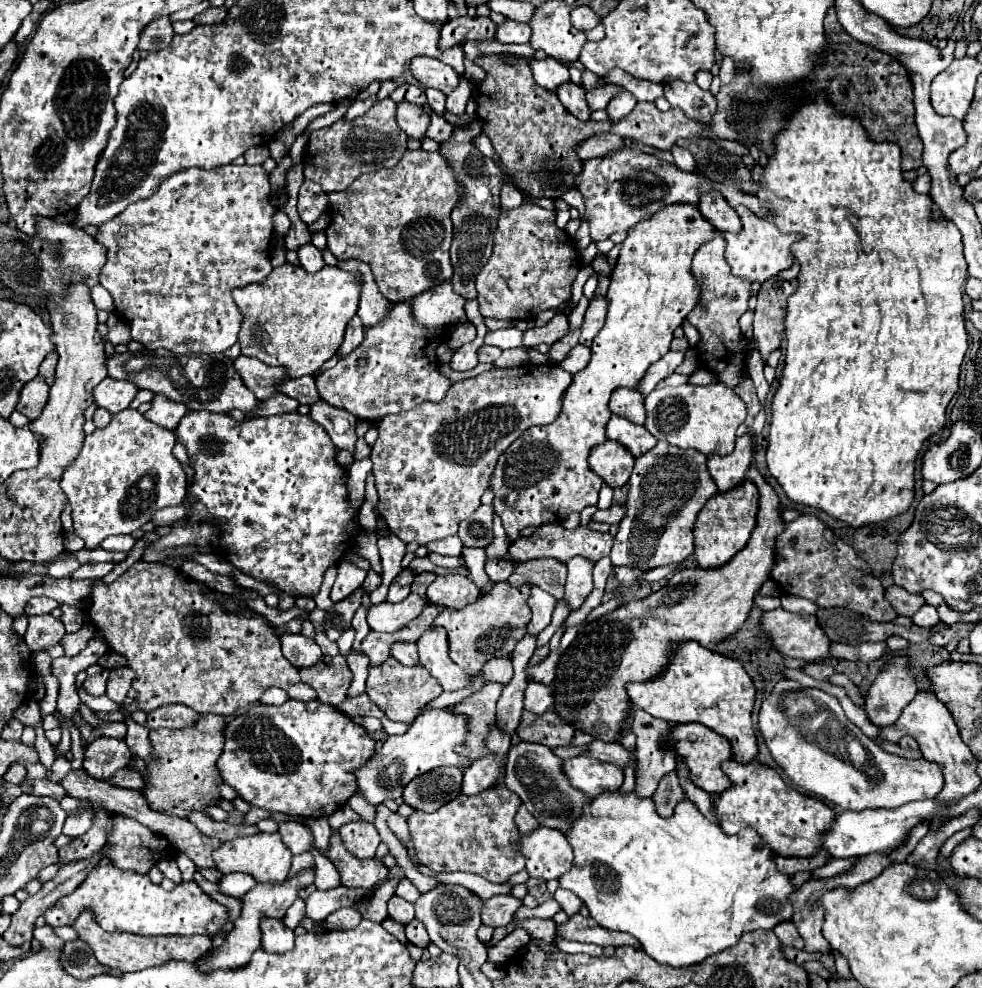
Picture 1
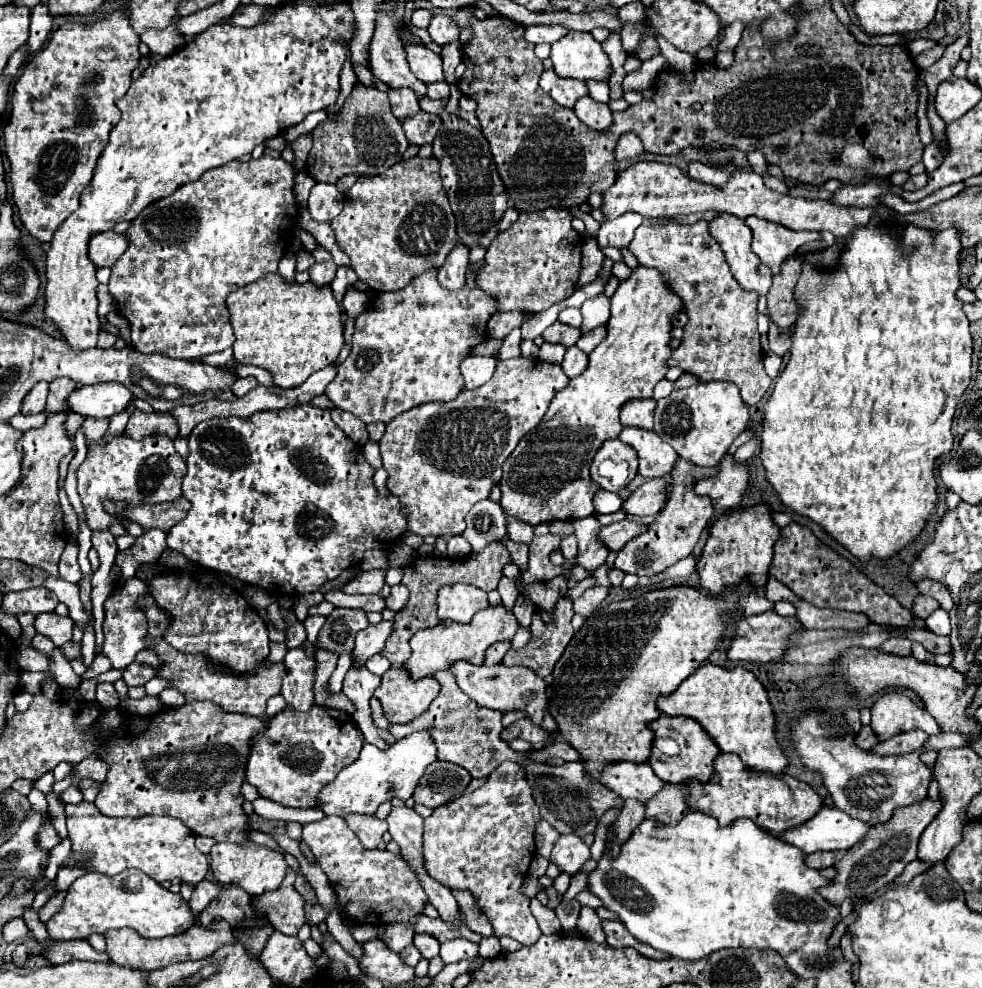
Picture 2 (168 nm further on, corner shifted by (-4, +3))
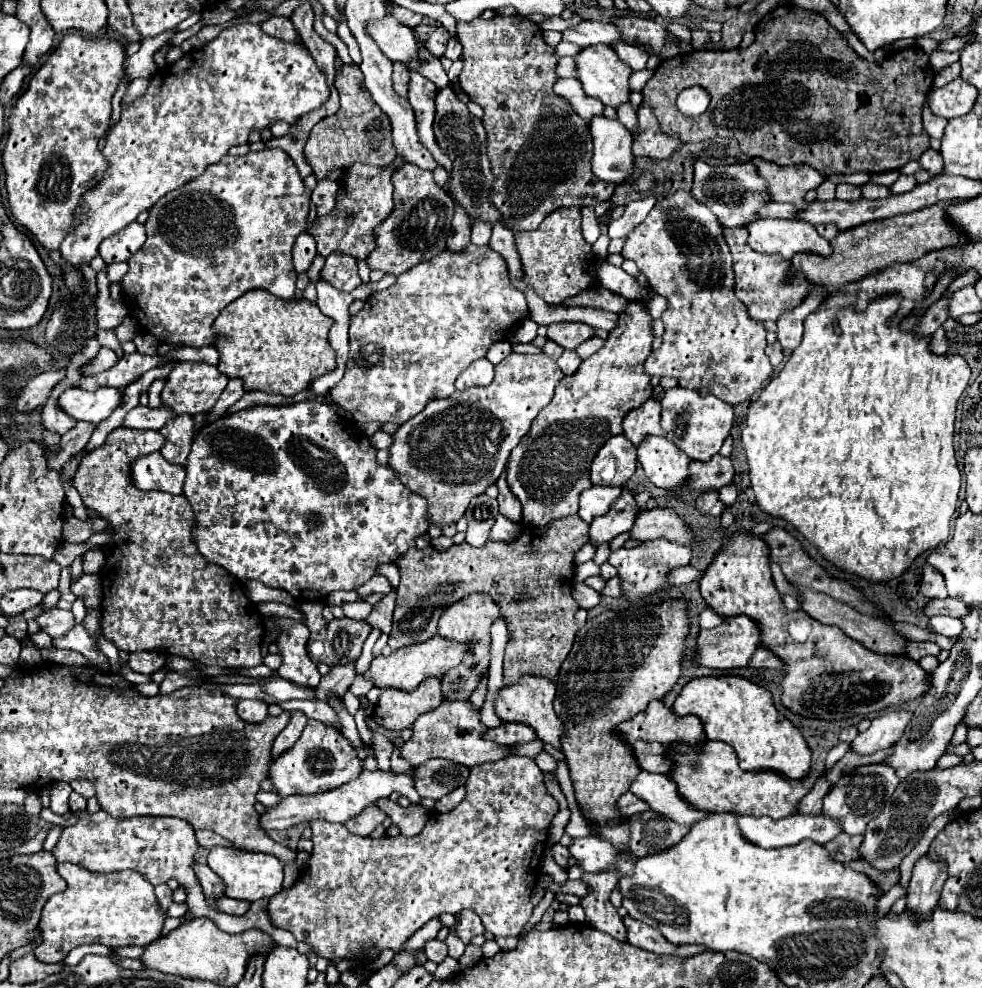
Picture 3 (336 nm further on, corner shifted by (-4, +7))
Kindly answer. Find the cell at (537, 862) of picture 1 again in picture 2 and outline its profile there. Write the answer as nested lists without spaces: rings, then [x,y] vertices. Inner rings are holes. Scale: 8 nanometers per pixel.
[[[562,834],[552,848],[550,862],[566,874],[576,874],[580,866],[590,858],[590,848],[576,834]]]

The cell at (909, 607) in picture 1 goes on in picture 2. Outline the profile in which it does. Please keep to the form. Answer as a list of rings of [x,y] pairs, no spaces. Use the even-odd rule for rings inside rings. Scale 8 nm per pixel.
[[[918,594],[918,596],[914,598],[914,604],[912,604],[912,614],[916,614],[918,618],[928,618],[928,614],[930,614],[932,610],[936,610],[938,606],[940,606],[940,604],[938,604],[934,598]]]

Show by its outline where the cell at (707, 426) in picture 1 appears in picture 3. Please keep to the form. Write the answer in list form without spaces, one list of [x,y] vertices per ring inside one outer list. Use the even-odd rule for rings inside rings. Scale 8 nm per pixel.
[[[678,386],[666,390],[660,404],[662,404],[662,426],[668,432],[668,438],[672,438],[672,442],[676,442],[676,446],[680,446],[680,450],[684,450],[692,460],[708,462],[708,458],[712,458],[720,450],[722,442],[726,440],[734,424],[732,406],[712,394],[700,394],[696,390],[686,390]]]

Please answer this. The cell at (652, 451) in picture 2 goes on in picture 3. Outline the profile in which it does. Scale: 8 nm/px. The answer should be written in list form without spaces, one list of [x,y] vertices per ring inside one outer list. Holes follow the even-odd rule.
[[[648,438],[638,448],[638,462],[646,478],[664,490],[678,490],[690,478],[690,456],[668,438]]]

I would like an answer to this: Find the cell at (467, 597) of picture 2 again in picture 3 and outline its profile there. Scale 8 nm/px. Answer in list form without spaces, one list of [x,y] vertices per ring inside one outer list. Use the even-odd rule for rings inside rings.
[[[472,594],[460,602],[456,602],[452,608],[448,608],[438,622],[438,634],[448,640],[456,640],[460,644],[470,644],[468,654],[464,654],[464,660],[460,666],[452,668],[442,676],[442,698],[444,700],[466,700],[472,696],[472,692],[478,686],[478,680],[488,674],[490,666],[490,626],[500,616],[498,606],[484,594]]]

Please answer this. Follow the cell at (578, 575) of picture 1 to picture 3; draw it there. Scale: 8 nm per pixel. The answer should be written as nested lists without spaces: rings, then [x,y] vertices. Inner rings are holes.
[[[622,488],[620,498],[616,498],[610,506],[610,510],[604,516],[598,516],[590,524],[590,542],[604,544],[610,542],[614,536],[628,532],[640,512],[640,506],[636,504],[636,492]]]

